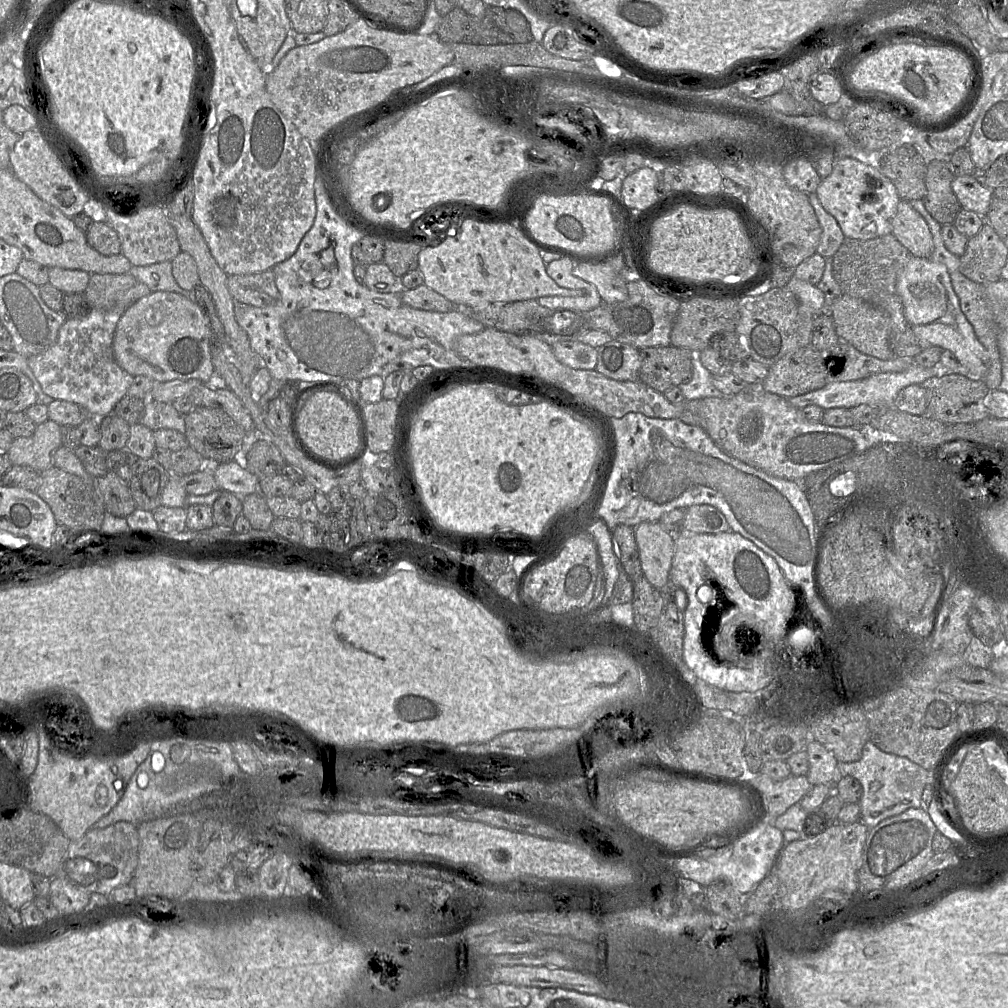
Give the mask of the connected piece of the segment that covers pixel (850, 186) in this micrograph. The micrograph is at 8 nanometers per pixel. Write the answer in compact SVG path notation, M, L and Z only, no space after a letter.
M843 152L836 156L831 174L821 180L816 190L821 205L837 220L847 238L867 241L892 233L892 218L901 201L895 185L880 171L877 164L863 162L850 156L841 156L842 154Z

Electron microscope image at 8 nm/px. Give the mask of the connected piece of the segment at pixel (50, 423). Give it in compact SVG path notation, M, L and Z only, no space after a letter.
M48 419L37 425L33 435L14 438L7 454L12 465L32 468L40 473L53 466L53 455L61 446L61 426L53 420Z

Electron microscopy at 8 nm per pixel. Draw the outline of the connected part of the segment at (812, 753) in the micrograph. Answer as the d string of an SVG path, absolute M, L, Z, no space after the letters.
M815 740L807 745L806 751L809 760L806 775L808 781L813 786L831 783L834 778L834 770L838 764L834 754Z

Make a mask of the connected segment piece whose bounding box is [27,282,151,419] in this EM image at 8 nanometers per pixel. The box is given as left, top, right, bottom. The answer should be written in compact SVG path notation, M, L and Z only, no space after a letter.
M137 282L111 309L93 308L86 317L68 318L60 327L53 346L27 358L43 392L55 400L81 405L98 419L113 413L115 405L127 394L134 378L118 365L114 357L113 340L117 323L132 304L150 293L146 284Z

